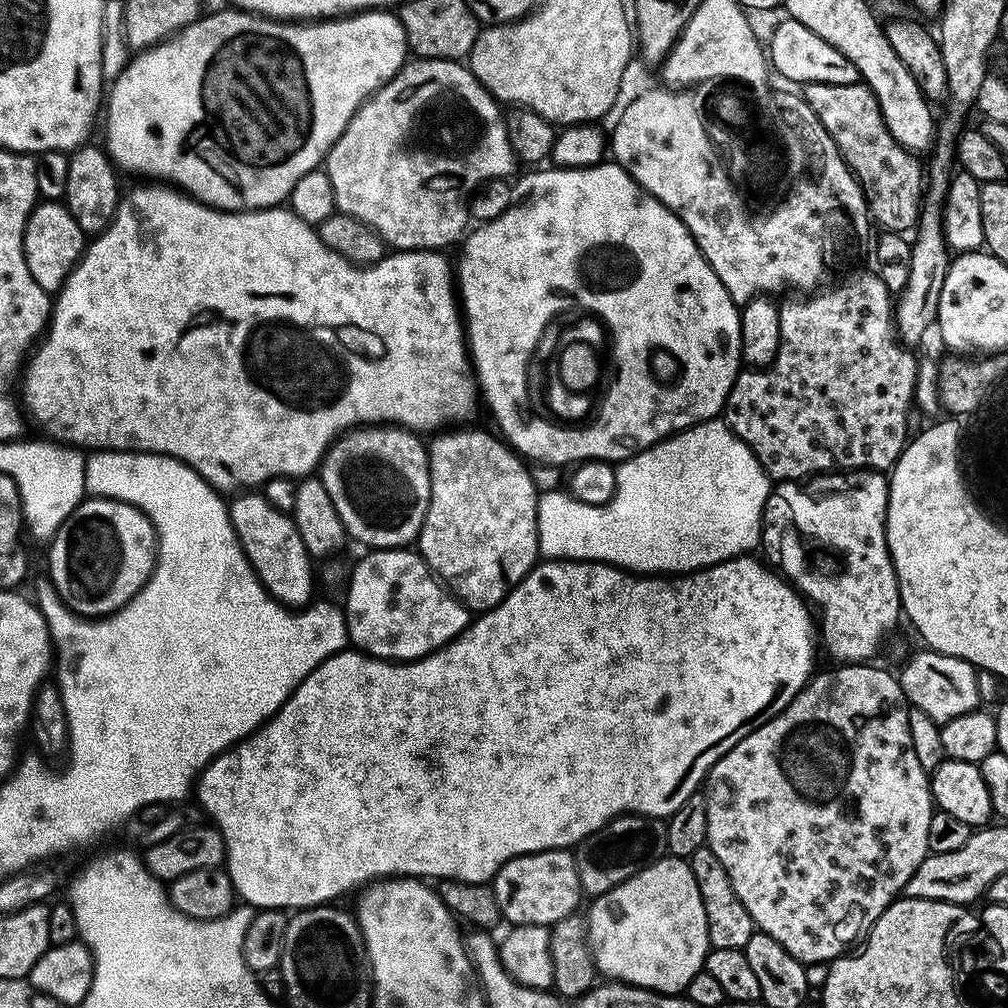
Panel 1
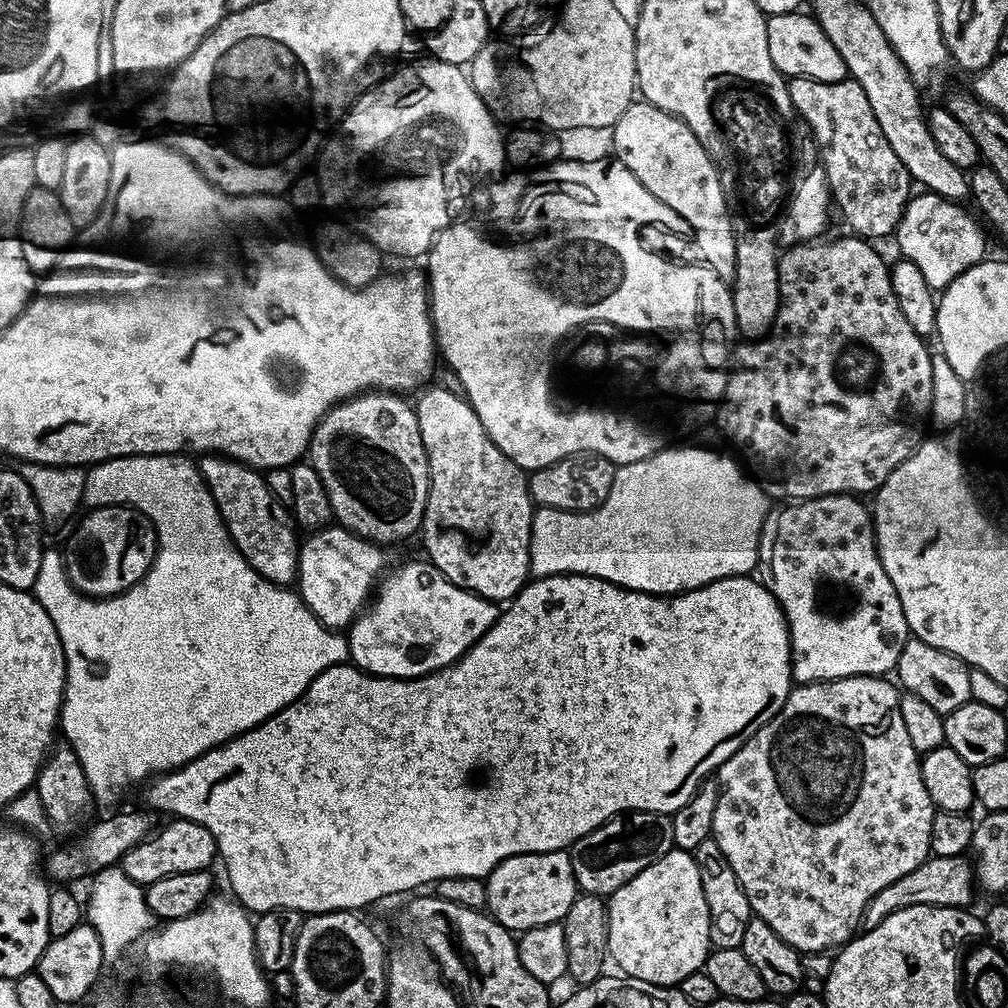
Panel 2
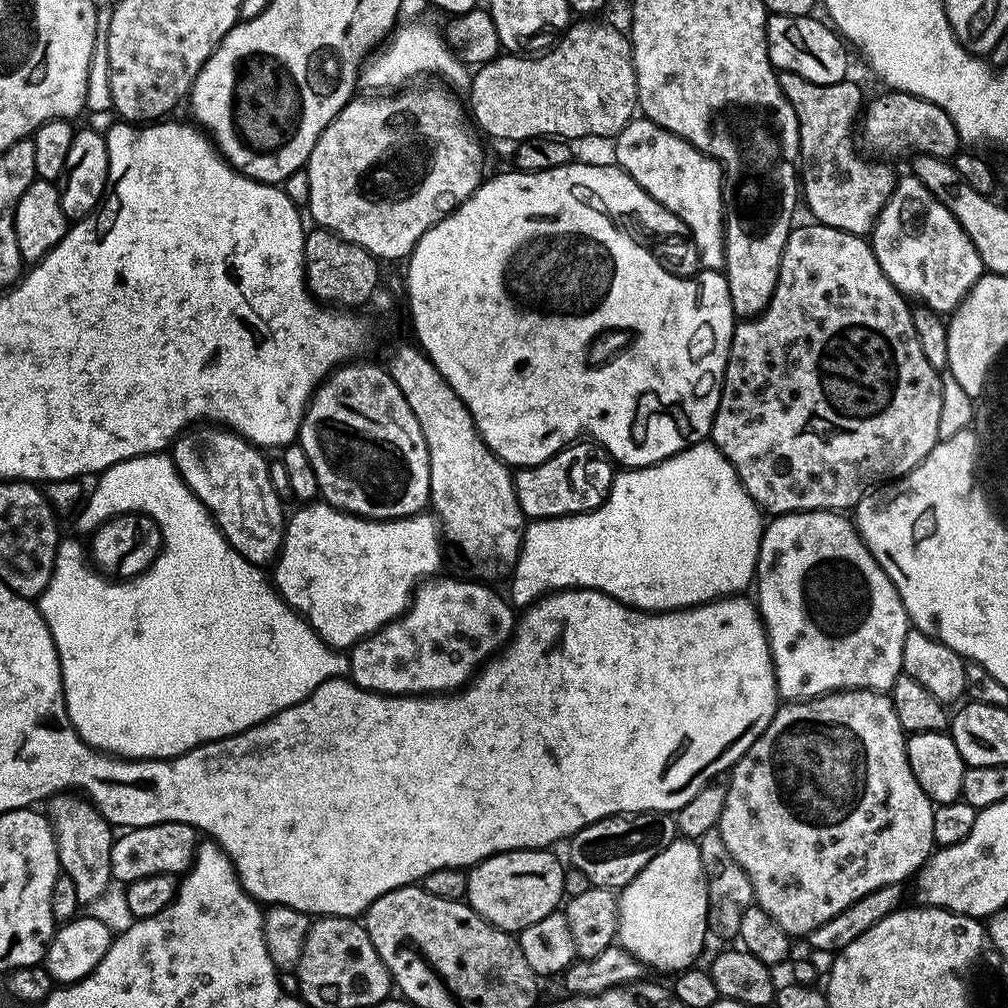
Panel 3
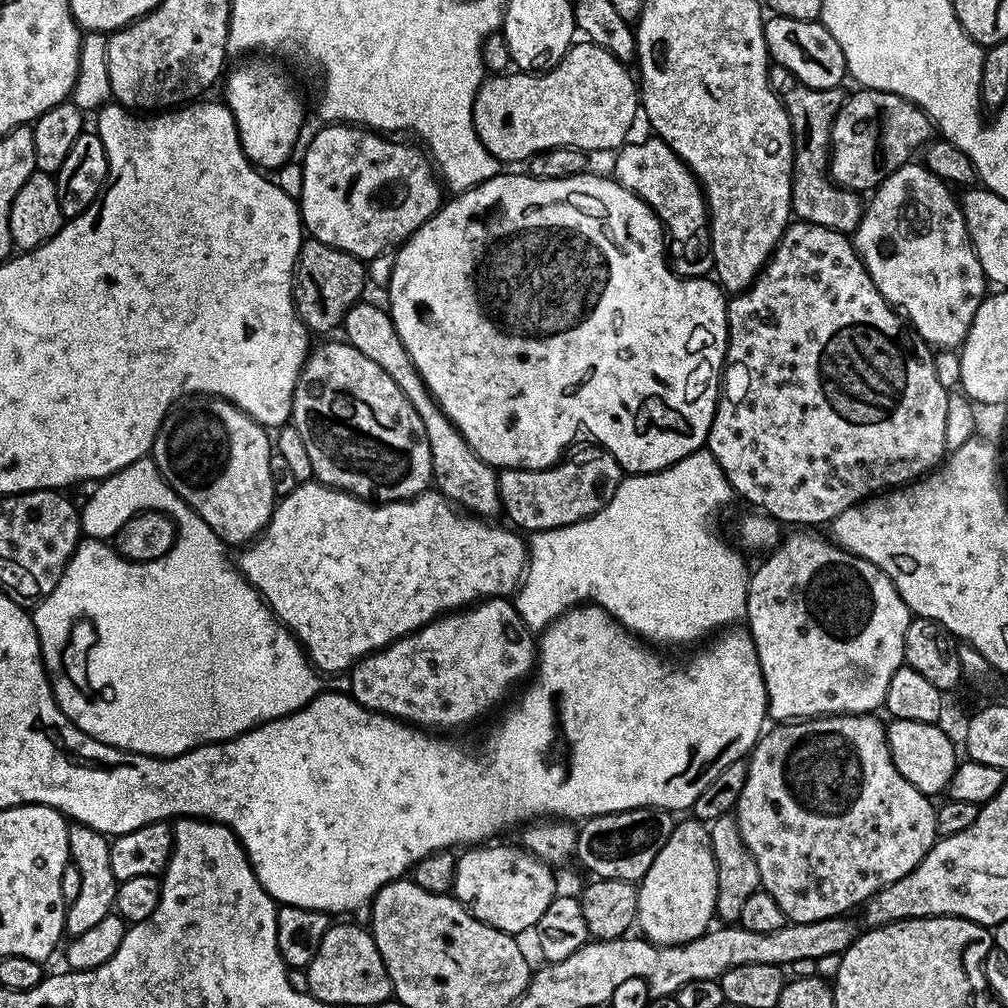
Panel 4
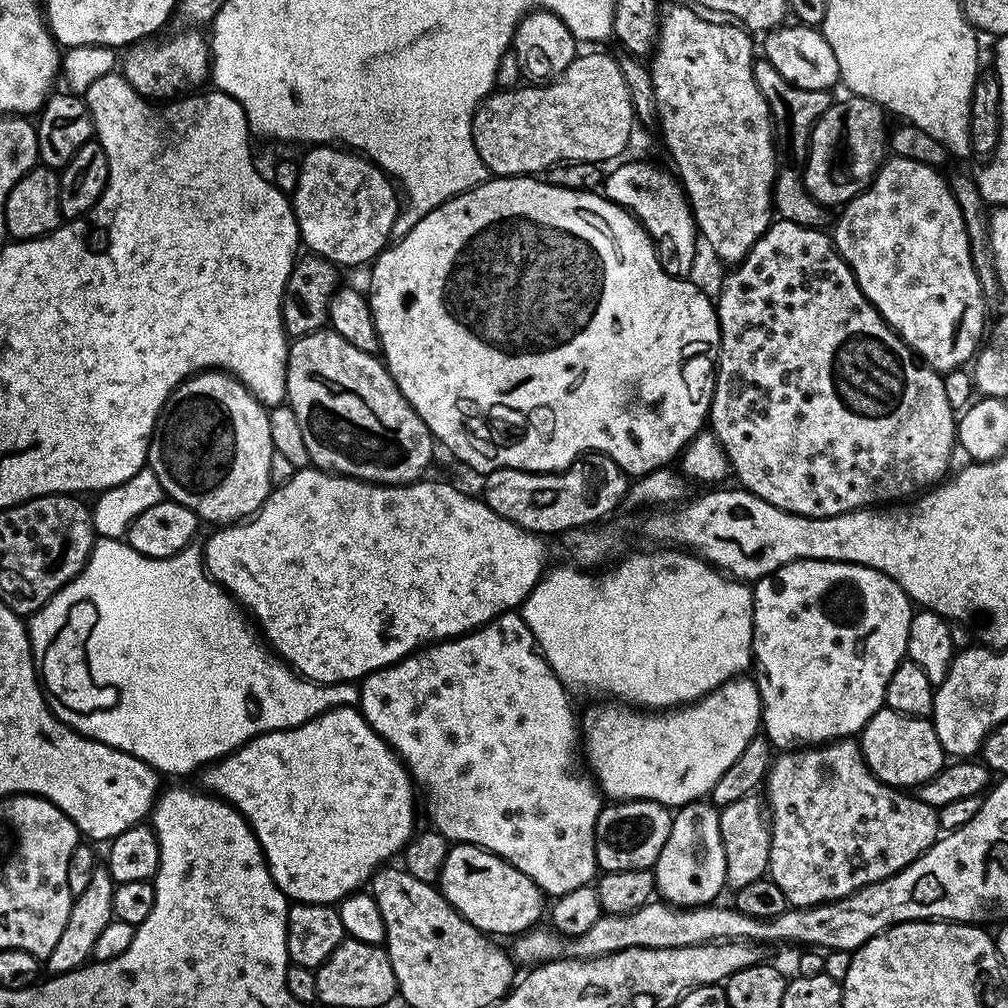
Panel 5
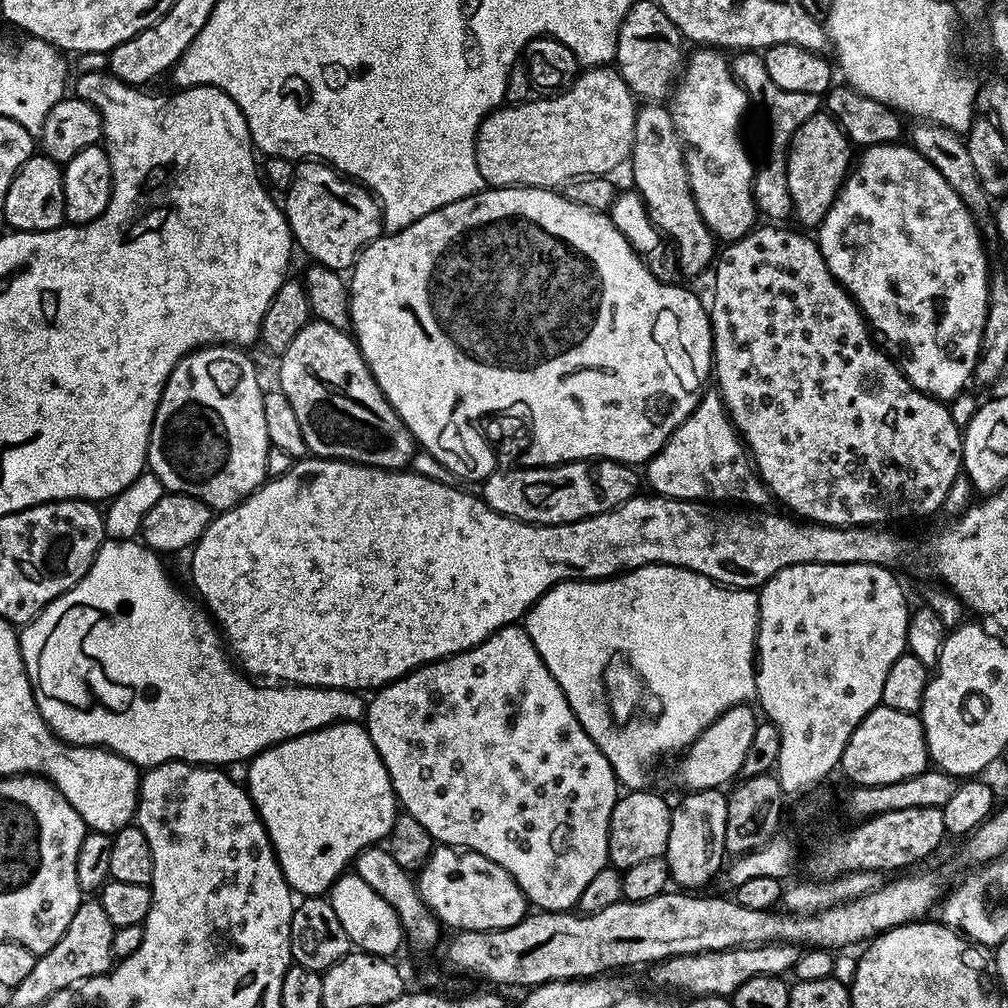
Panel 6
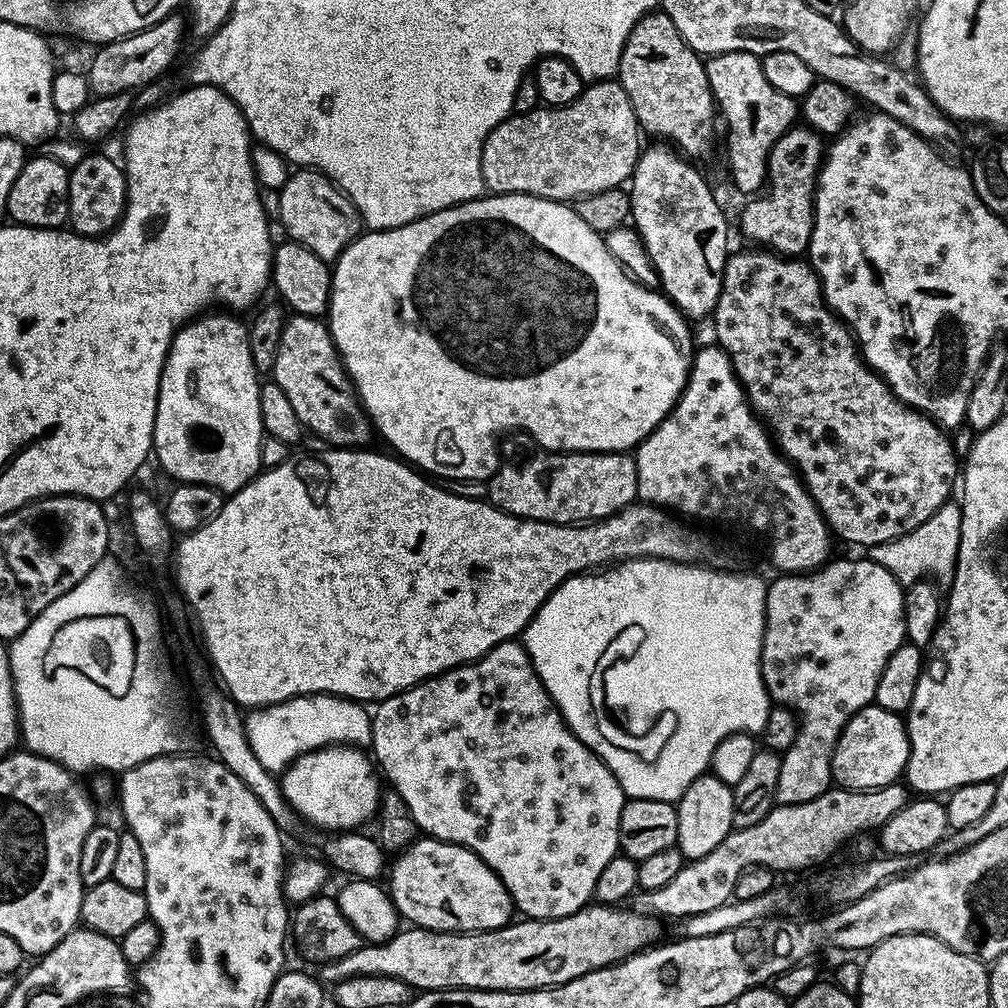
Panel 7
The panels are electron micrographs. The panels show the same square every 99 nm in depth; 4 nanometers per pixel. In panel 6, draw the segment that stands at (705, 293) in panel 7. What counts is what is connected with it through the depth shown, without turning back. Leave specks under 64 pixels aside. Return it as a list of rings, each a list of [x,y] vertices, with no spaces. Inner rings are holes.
[[[644,102],[637,107],[636,121],[634,122],[634,142],[632,143],[632,180],[634,190],[644,200],[644,209],[652,220],[652,225],[660,229],[665,237],[672,239],[676,252],[680,255],[680,268],[688,276],[696,276],[713,267],[714,257],[718,252],[718,241],[712,231],[706,226],[698,206],[694,202],[694,194],[690,190],[688,167],[684,161],[684,143],[676,129],[676,123],[671,111],[660,102]]]

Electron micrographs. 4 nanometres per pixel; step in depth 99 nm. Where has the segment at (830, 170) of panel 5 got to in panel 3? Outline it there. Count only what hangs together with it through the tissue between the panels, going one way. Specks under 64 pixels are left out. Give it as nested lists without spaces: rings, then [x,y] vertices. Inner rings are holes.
[[[884,90],[881,96],[871,100],[872,97],[863,109],[862,119],[858,124],[858,136],[863,147],[865,144],[873,152],[873,157],[892,158],[888,156],[912,152],[911,154],[951,161],[961,151],[962,141],[958,126],[950,122],[950,114],[946,114],[942,106],[934,106],[934,102],[926,102],[909,92],[895,90]]]

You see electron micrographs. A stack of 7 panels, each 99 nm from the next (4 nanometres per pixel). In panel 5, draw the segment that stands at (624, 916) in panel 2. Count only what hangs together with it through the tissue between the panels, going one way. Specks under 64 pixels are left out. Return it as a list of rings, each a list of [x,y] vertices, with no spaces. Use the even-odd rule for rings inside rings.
[[[703,799],[681,804],[675,809],[670,838],[662,846],[654,865],[656,892],[661,901],[677,908],[702,908],[713,903],[712,900],[726,885],[726,854],[722,850],[722,830],[717,808]]]

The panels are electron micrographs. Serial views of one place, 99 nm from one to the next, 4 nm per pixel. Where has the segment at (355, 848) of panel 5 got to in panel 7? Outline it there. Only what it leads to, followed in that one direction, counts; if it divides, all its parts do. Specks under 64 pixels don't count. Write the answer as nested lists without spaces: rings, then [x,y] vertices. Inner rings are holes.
[[[334,744],[302,754],[289,764],[279,777],[280,792],[300,815],[301,821],[308,823],[309,820],[320,828],[336,828],[332,830],[356,830],[367,820],[369,823],[379,809],[382,784],[378,776],[376,781],[375,775],[367,751],[347,744]]]

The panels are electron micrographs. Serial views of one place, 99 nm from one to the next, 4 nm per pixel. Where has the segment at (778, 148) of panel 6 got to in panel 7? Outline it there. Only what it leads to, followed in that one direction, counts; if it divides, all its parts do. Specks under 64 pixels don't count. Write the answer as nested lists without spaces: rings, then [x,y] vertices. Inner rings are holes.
[[[723,52],[707,57],[704,69],[712,99],[728,127],[728,172],[732,175],[732,184],[744,198],[751,198],[765,187],[768,155],[774,142],[797,123],[797,97],[774,90],[766,79],[763,59],[749,52]]]

